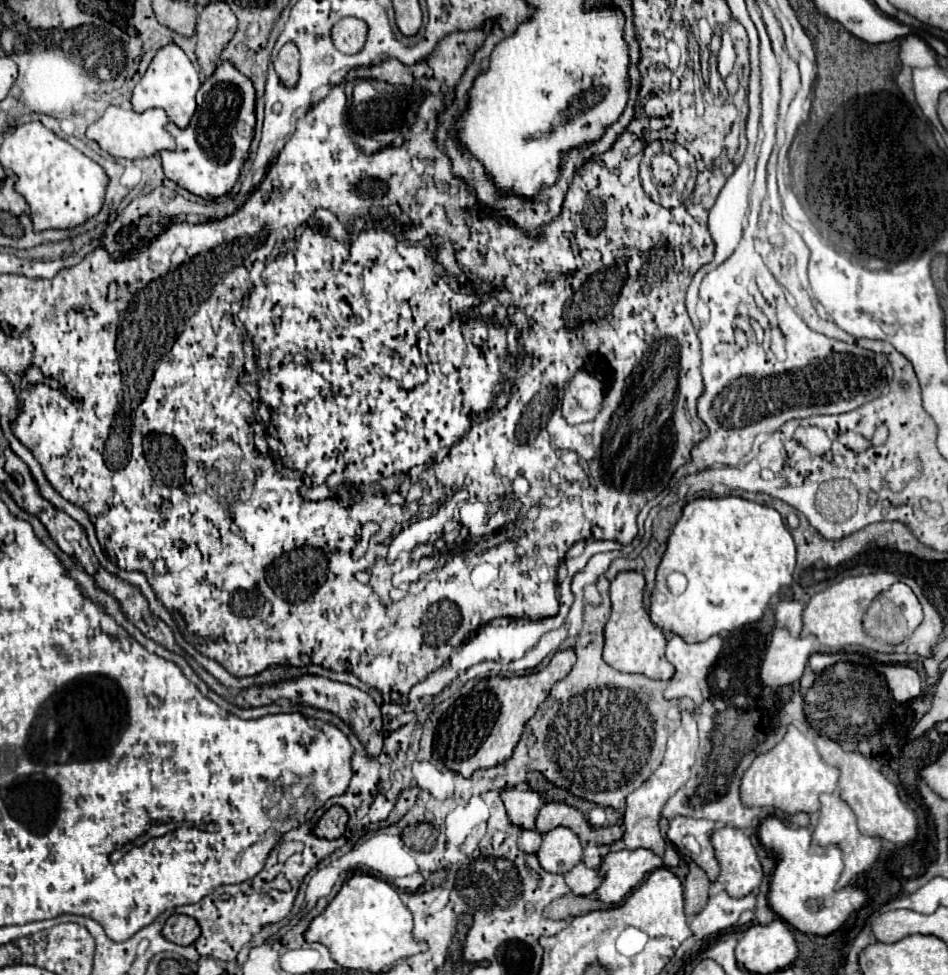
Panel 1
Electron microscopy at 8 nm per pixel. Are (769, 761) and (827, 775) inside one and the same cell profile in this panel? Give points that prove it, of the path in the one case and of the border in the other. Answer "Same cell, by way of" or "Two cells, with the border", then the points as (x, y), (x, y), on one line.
Same cell, by way of (798, 771)

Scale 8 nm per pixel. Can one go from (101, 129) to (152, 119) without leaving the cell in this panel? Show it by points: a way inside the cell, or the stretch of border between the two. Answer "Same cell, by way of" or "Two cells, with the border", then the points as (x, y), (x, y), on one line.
Same cell, by way of (128, 132)

